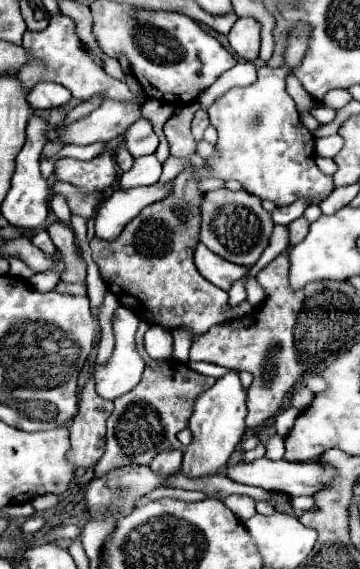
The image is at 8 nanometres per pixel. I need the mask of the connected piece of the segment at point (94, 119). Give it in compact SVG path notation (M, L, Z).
M105 99L99 109L95 109L89 117L69 125L67 129L55 131L49 129L49 141L61 137L67 145L89 145L95 141L111 141L121 137L131 123L141 119L141 103L137 101L115 101Z

